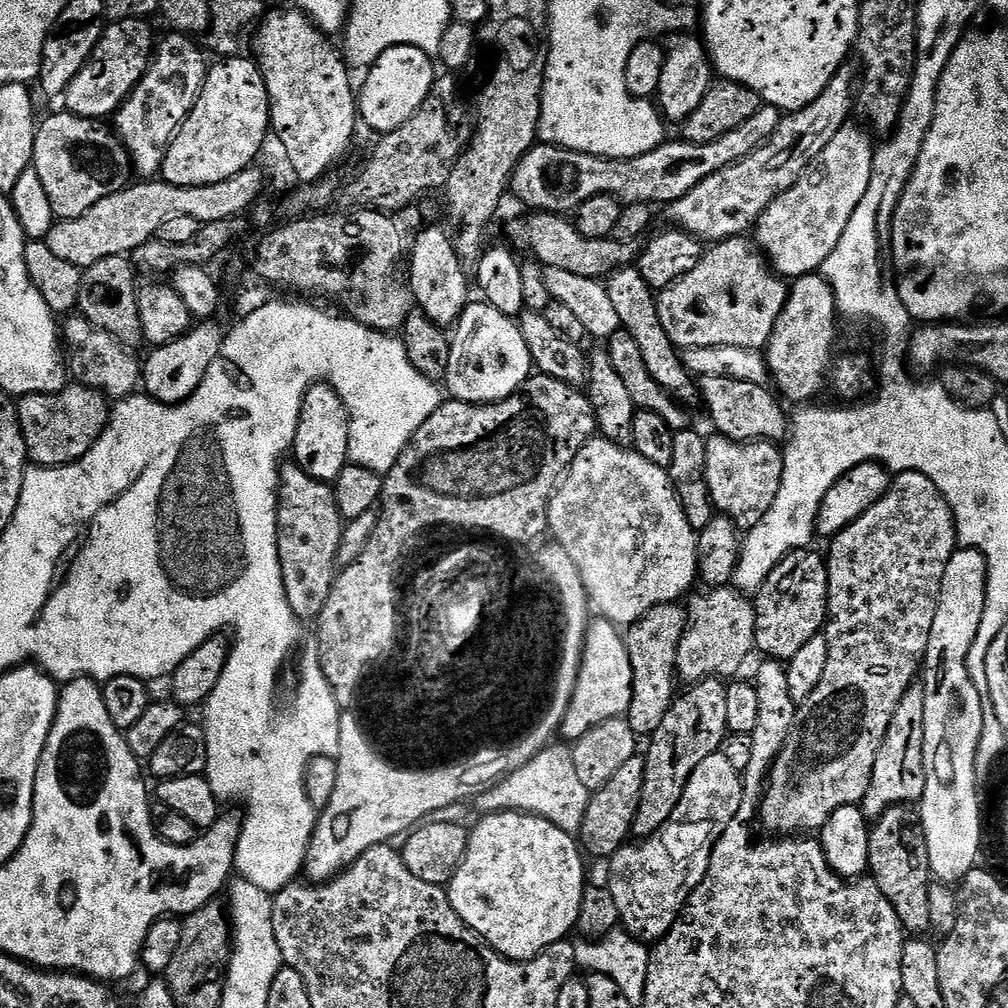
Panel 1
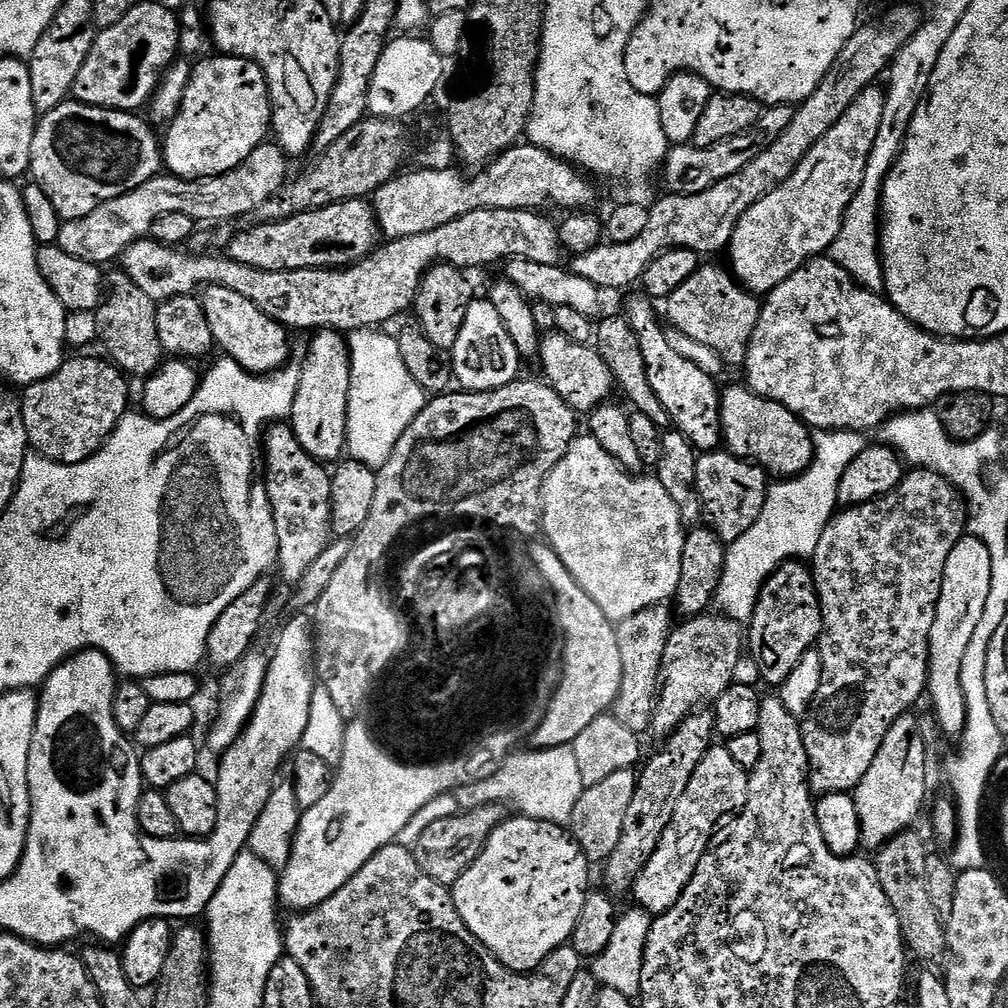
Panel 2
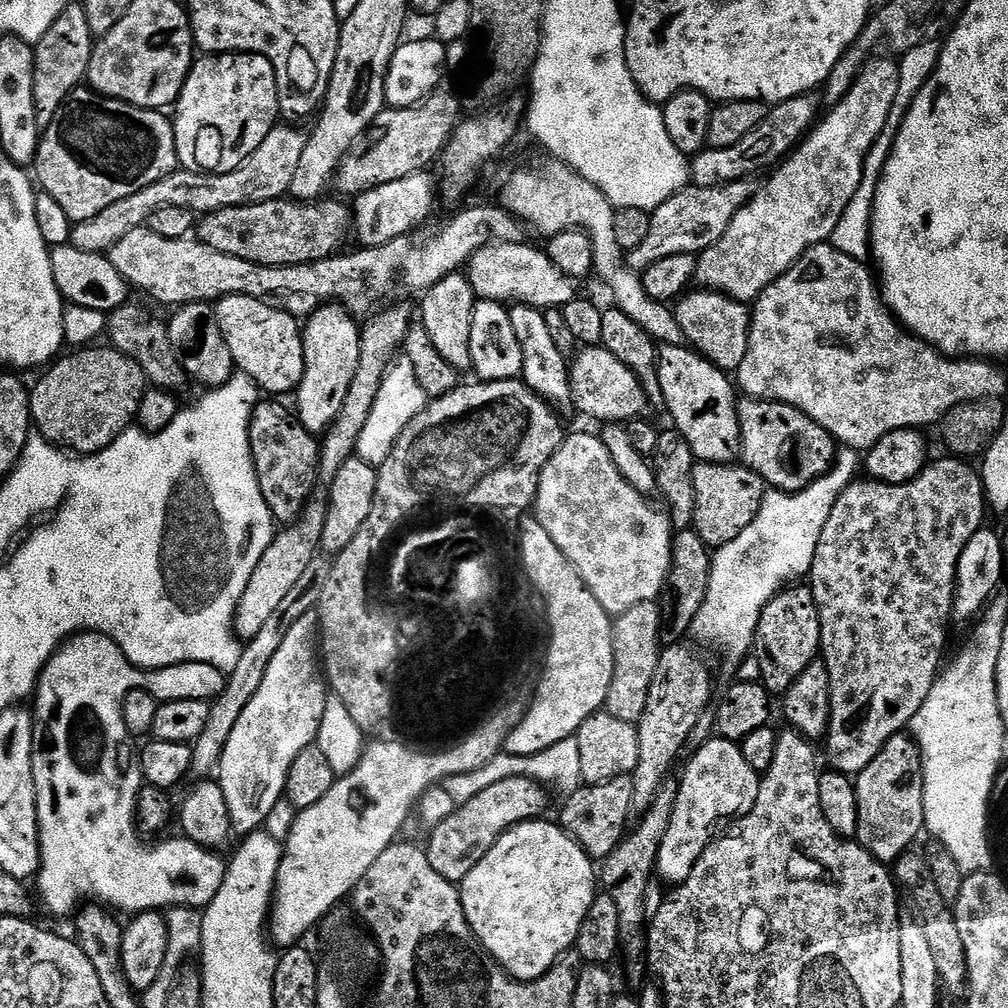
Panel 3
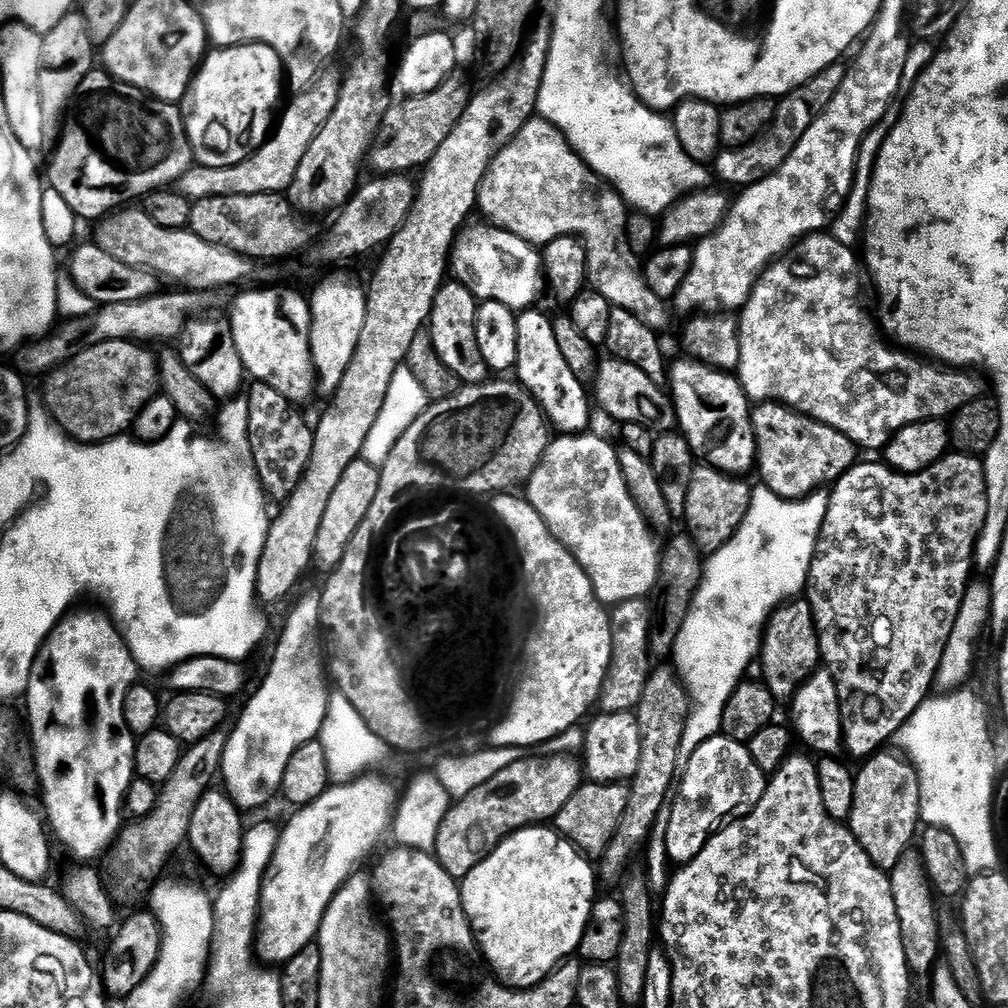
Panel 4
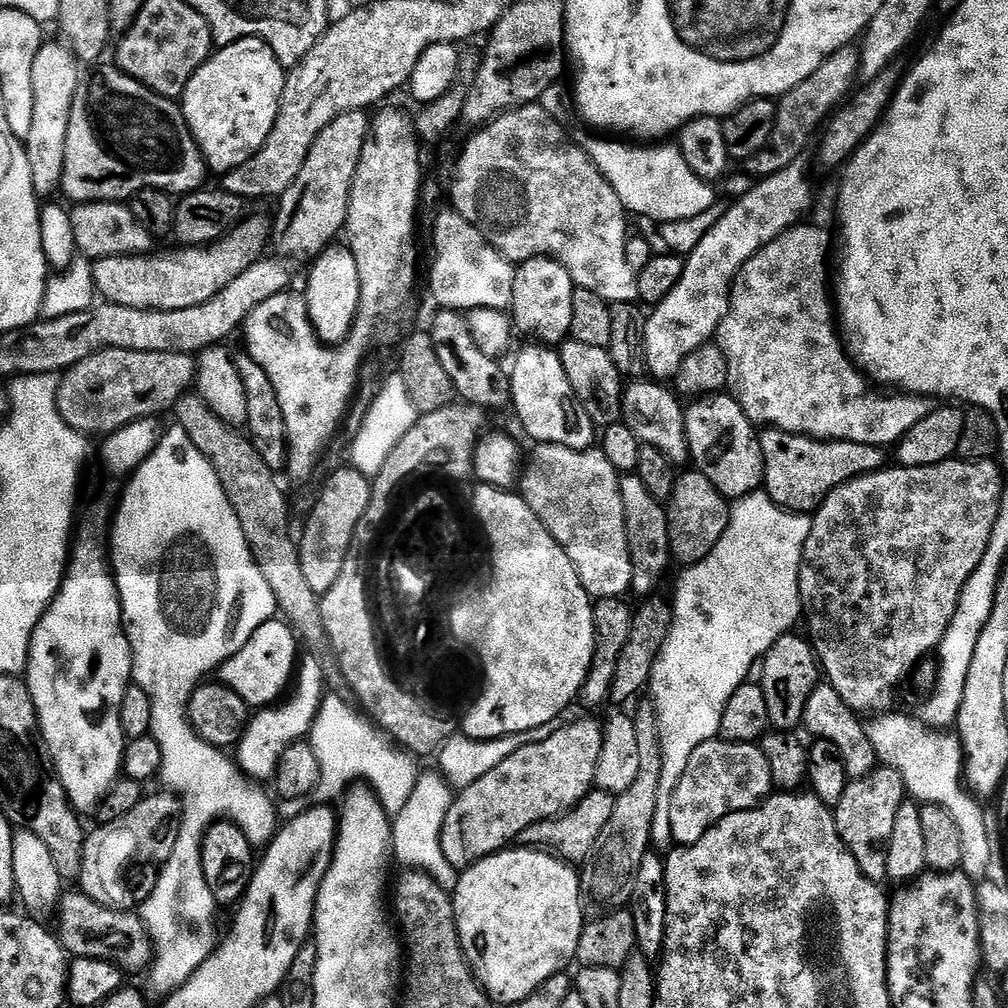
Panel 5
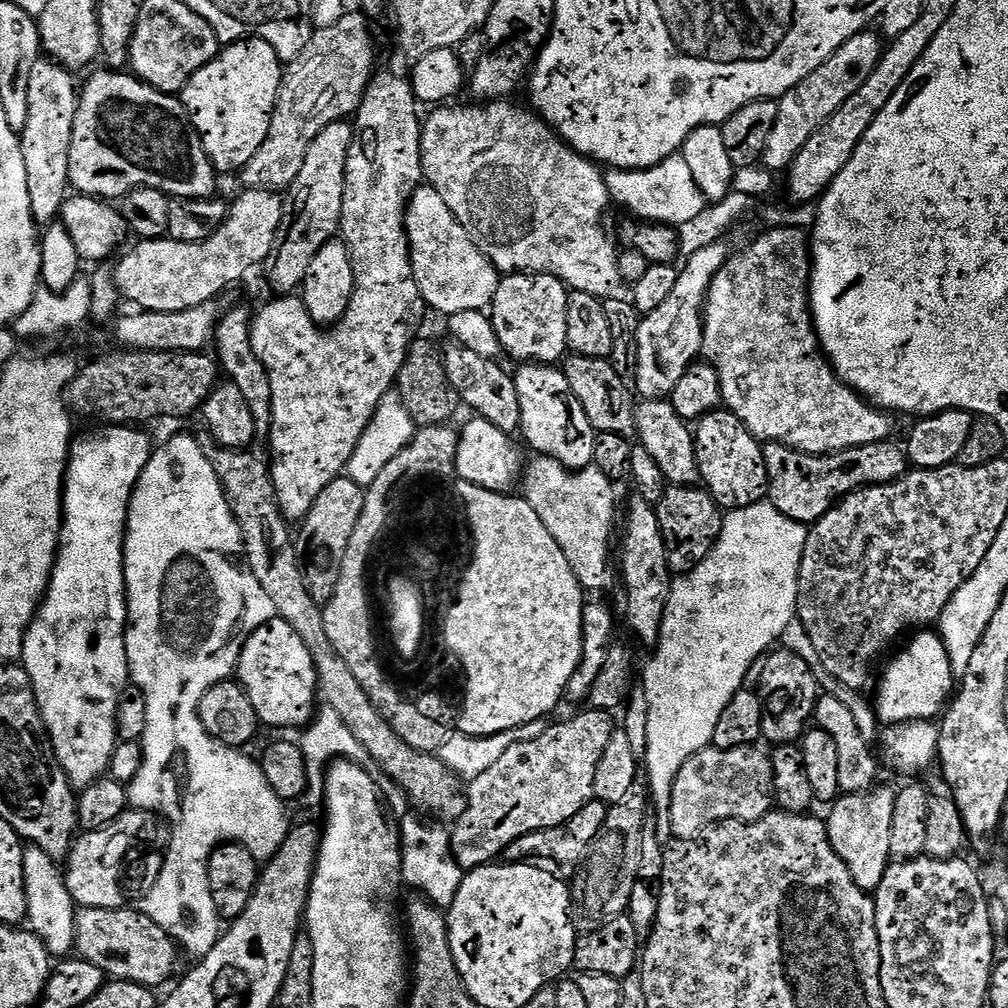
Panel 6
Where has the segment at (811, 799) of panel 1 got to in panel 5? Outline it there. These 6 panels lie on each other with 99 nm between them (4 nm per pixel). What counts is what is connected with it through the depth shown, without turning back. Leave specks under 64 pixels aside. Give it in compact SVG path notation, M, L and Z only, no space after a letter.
M953 458L943 460L941 464L931 464L925 468L901 468L885 466L878 472L854 478L842 486L838 486L824 499L822 506L816 509L812 516L812 529L806 538L806 546L800 563L800 602L803 615L808 616L807 635L816 649L816 658L820 662L827 683L832 684L838 694L842 694L842 702L850 706L857 714L874 712L872 714L891 713L897 706L895 688L911 674L916 663L923 656L937 651L940 639L946 634L954 614L958 610L958 602L970 574L978 570L986 550L990 546L990 538L994 534L994 526L998 522L1000 500L1006 494L1004 476L1001 465L995 459L961 460Z

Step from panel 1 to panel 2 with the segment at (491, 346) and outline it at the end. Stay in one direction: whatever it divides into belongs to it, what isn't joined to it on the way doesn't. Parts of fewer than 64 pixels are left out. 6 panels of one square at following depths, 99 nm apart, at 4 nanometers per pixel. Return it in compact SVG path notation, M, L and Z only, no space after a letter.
M487 298L473 299L466 310L466 322L462 322L458 342L450 350L450 359L455 383L466 392L489 392L511 384L521 375L522 357L518 346L514 338L510 338L506 322L502 322L498 310L494 310Z

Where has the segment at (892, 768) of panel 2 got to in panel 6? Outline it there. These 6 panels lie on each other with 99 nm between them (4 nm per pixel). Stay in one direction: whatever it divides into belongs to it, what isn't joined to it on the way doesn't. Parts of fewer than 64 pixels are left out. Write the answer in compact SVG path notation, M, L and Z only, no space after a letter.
M873 786L866 792L854 792L844 794L839 797L831 805L832 813L826 816L828 826L828 837L834 846L834 850L838 854L838 858L842 858L842 862L846 862L846 866L850 870L850 874L854 878L854 882L861 890L869 894L875 893L876 888L882 882L882 878L886 874L888 865L893 859L890 850L890 830L894 822L895 800L897 789L880 788L881 786Z

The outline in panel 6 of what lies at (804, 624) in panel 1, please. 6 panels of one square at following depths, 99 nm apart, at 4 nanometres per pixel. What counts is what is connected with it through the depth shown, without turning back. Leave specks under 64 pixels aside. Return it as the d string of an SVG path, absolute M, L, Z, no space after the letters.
M773 651L763 661L758 685L760 700L764 703L762 736L765 741L768 739L769 745L772 746L796 744L808 731L810 721L813 719L813 712L818 699L816 676L812 673L811 666L798 653L775 652Z

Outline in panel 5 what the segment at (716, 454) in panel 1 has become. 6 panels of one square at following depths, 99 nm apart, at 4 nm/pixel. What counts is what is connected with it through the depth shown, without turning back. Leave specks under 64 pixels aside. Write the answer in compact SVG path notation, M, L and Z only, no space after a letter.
M699 470L691 471L681 471L677 475L674 494L672 495L672 499L667 501L666 504L668 521L670 522L672 555L677 561L681 560L681 565L684 566L702 562L702 558L706 558L710 554L710 550L714 550L714 546L718 546L722 534L726 534L726 526L732 517L732 509L728 497L723 496L719 492L714 486L714 482L710 482L710 478L706 478L706 474L702 474Z

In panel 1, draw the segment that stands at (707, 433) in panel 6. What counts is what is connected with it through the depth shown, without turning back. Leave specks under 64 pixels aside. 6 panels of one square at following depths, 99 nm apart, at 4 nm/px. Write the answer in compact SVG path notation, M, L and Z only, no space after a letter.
M629 266L613 272L607 277L606 287L610 294L610 302L614 302L614 310L620 319L621 329L628 332L630 338L638 342L638 350L642 350L642 362L646 362L650 378L654 378L658 386L665 388L681 402L697 399L697 385L693 377L689 376L681 353L666 334L662 318L658 318L657 293L648 285L646 278L642 278L639 267Z

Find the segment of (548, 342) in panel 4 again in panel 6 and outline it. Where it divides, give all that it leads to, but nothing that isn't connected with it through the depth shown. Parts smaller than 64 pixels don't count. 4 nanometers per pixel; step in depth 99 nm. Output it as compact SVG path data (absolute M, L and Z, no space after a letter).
M525 363L519 373L515 373L516 389L518 390L518 402L520 403L519 431L524 432L524 440L533 448L533 453L549 456L557 464L569 469L579 470L587 468L596 458L596 432L590 424L586 411L582 408L582 402L571 392L570 382L565 378L559 367L547 364Z

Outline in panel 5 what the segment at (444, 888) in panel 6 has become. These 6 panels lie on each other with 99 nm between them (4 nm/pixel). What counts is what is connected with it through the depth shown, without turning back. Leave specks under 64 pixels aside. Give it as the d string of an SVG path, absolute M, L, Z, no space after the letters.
M433 768L421 773L408 803L393 819L393 855L397 861L408 864L404 866L415 866L441 882L452 882L457 879L458 870L450 866L441 844L442 826L455 797L455 791L442 772Z

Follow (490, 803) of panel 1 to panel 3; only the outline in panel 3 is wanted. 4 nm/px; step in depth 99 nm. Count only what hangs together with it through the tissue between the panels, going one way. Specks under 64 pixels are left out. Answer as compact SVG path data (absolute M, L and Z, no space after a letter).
M576 737L566 738L546 750L542 750L537 756L510 756L507 754L495 756L493 760L486 762L486 766L478 766L478 770L470 770L466 774L454 774L453 777L443 782L442 787L446 793L450 794L453 802L459 806L470 802L470 798L474 798L474 794L482 794L482 790L494 786L494 782L502 782L515 776L532 776L533 773L535 779L539 780L541 784L545 786L557 784L562 790L561 793L564 794L575 792L577 788L581 787L582 761Z

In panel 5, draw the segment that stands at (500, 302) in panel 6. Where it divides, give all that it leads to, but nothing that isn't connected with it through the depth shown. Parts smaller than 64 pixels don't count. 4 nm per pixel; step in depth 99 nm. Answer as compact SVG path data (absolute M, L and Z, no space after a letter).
M535 256L523 261L516 268L514 294L510 319L517 329L534 332L541 341L550 346L569 339L574 322L574 294L577 286L567 266L551 256Z

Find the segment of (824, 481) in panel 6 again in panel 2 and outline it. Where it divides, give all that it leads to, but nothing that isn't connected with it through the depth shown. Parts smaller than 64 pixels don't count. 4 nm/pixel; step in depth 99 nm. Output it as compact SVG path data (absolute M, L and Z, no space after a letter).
M741 386L723 389L720 409L724 427L723 443L732 455L759 464L776 478L801 476L807 468L812 467L812 460L816 457L813 429L786 406L759 396L747 386Z

